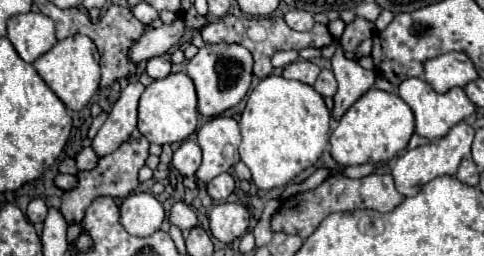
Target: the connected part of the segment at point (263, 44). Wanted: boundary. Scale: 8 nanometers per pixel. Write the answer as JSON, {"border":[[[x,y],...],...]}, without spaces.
{"border":[[[223,16],[217,22],[207,24],[201,30],[201,36],[207,44],[219,44],[219,42],[235,42],[245,46],[253,54],[253,74],[257,78],[267,78],[273,70],[271,66],[271,56],[279,50],[303,50],[303,48],[323,48],[333,42],[331,32],[323,24],[315,24],[313,30],[309,32],[297,32],[291,30],[283,18],[245,18],[245,16]]]}

